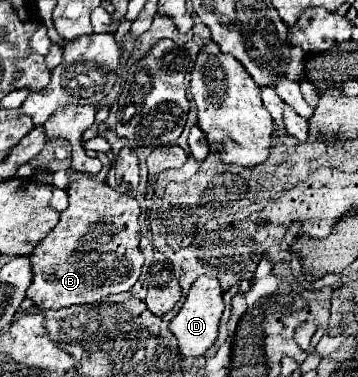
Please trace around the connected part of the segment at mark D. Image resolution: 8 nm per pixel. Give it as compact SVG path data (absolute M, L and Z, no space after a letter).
M204 275L198 277L192 283L192 287L190 287L190 291L182 303L182 309L170 321L170 331L178 339L180 353L184 353L188 357L202 355L218 337L218 321L222 317L222 311L224 311L224 301L222 301L222 289L220 289L218 279L204 277Z

